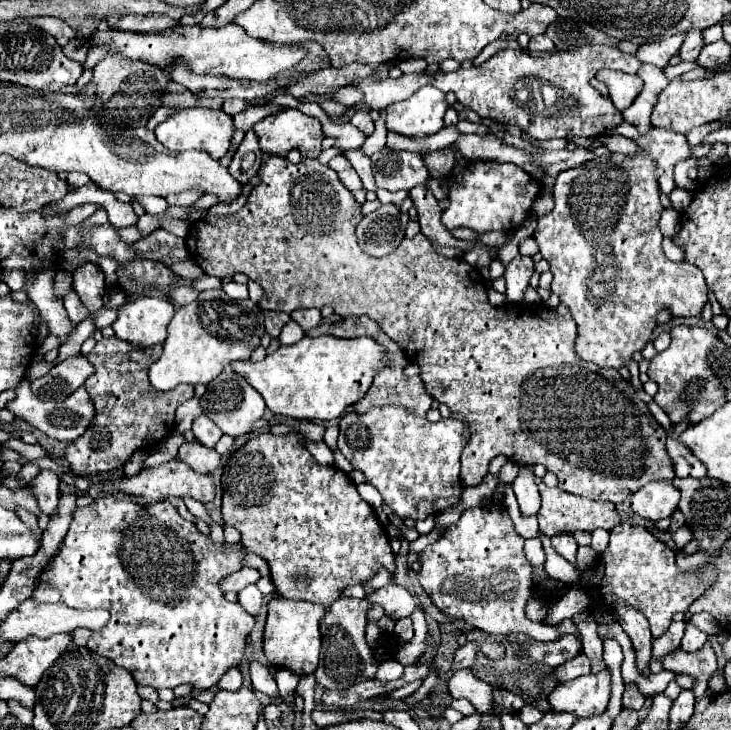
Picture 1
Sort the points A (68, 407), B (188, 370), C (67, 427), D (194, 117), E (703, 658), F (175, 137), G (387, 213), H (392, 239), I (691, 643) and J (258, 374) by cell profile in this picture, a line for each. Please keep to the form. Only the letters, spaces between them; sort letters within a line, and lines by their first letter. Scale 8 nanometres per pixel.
A C
B
D F
E
G H
I
J

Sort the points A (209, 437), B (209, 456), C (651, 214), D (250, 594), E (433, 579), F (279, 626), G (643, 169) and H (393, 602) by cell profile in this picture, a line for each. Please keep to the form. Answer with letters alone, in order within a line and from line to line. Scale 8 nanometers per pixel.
A
B
C G
D
E
F
H

